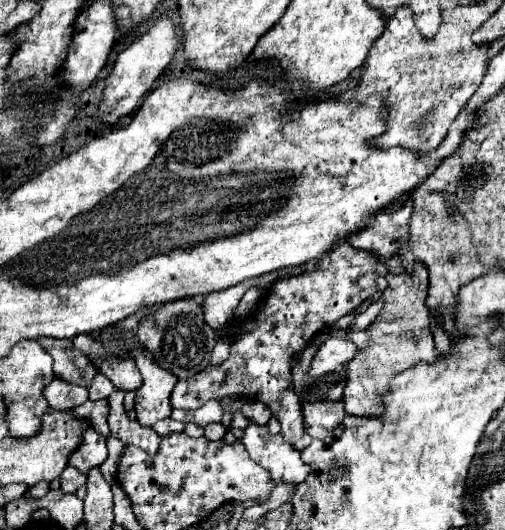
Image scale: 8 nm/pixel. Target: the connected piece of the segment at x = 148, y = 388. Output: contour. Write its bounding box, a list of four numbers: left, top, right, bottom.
[132,336,178,426]

